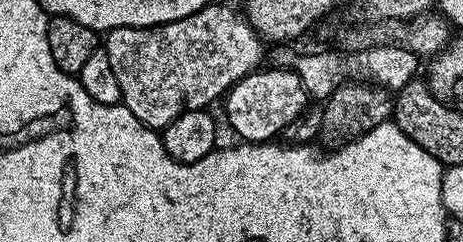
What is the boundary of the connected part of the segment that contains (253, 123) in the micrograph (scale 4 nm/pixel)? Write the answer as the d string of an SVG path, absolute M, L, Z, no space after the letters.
M266 67L261 73L255 74L253 79L254 84L251 87L251 80L244 78L239 83L233 83L226 92L226 123L239 135L239 140L269 143L275 137L281 136L284 127L306 111L308 96L304 81L300 79L297 71Z

